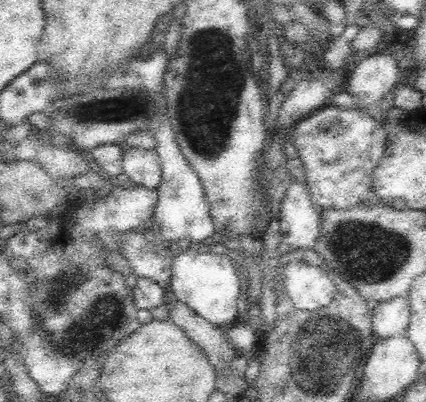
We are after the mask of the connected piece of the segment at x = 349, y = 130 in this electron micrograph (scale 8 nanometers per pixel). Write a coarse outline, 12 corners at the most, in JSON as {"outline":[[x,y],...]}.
{"outline":[[328,103],[288,132],[316,208],[363,203],[388,134]]}

